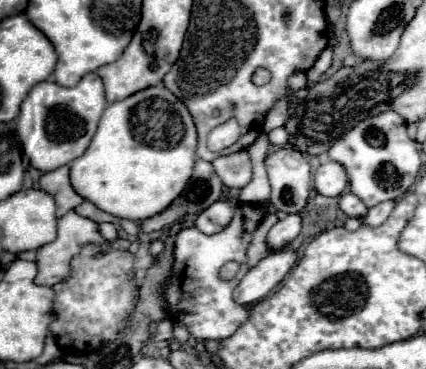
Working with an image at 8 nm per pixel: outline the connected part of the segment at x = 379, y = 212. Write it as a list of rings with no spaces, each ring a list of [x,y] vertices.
[[[392,200],[382,202],[382,204],[374,206],[374,208],[370,208],[370,210],[368,210],[368,214],[362,218],[362,222],[364,222],[366,226],[376,228],[378,224],[384,224],[384,222],[386,222],[386,218],[388,218],[388,216],[390,216],[390,212],[392,212],[392,208],[394,208],[394,202],[392,202]]]

